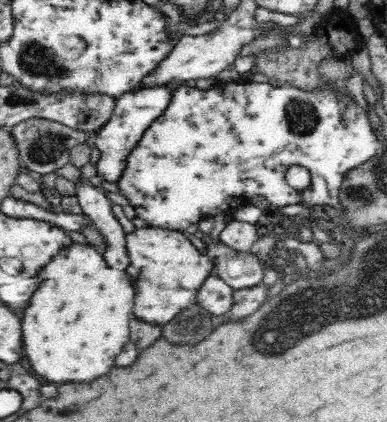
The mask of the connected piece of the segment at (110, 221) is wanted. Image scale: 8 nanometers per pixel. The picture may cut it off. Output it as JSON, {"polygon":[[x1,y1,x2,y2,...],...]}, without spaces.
{"polygon":[[79,178,75,182,75,196,82,213,93,220,93,224,105,238,105,250,102,257,111,268,123,270,129,264,127,258,126,234,121,223,113,215,112,202,105,196,101,186,95,186,89,178]]}

